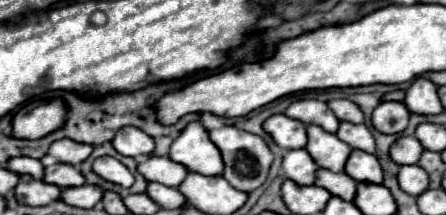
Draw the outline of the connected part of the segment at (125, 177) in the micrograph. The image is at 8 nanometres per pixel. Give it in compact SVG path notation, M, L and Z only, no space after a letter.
M102 156L102 158L96 158L94 162L94 172L98 176L102 176L104 180L110 180L114 184L120 184L124 188L130 188L134 184L134 176L132 172L116 158L112 156Z

